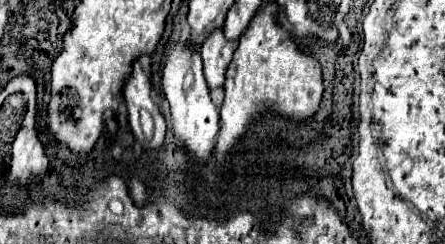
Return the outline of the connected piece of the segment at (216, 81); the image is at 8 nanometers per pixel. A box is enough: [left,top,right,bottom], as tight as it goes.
[199,29,237,89]

